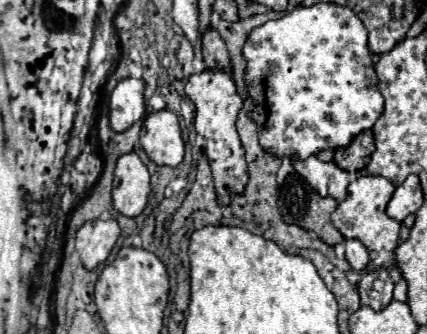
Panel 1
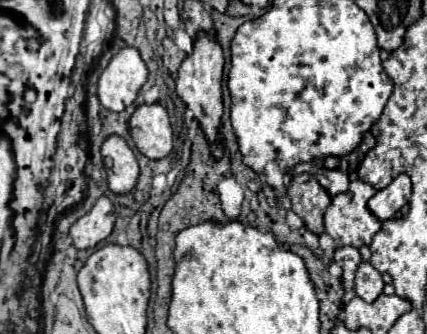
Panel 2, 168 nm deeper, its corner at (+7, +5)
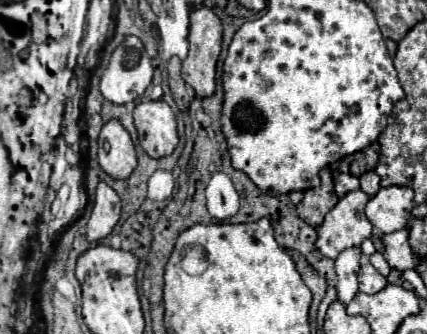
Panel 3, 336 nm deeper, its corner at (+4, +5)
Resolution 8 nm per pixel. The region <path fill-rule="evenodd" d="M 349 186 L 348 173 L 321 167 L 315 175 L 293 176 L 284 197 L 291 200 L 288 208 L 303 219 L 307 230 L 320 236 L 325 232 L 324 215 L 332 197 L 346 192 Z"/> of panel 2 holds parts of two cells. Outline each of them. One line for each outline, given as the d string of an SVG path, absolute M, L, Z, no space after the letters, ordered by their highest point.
M321 167L314 176L332 197L346 192L350 186L348 173L343 173L341 170Z
M297 174L284 193L291 200L288 208L303 219L307 230L320 236L325 232L324 215L332 196L317 182L313 174Z

